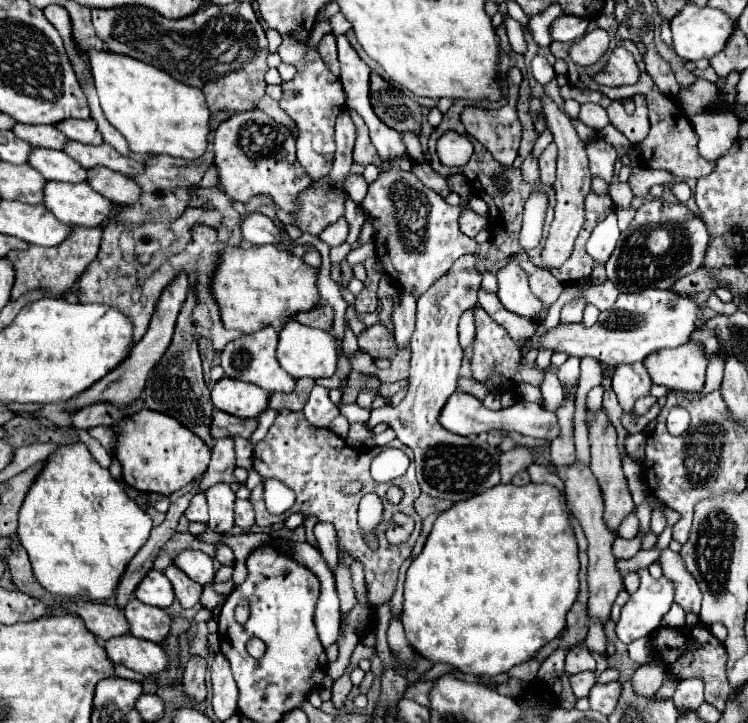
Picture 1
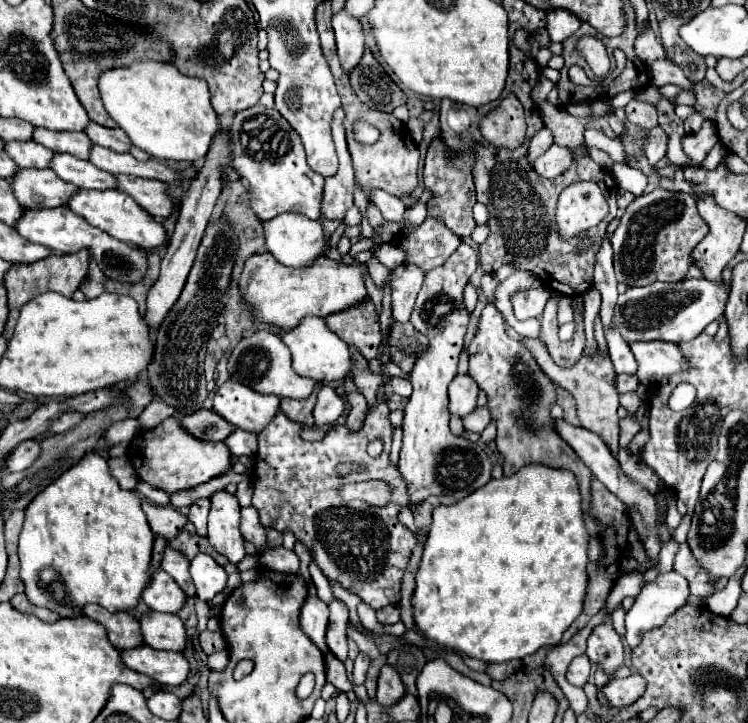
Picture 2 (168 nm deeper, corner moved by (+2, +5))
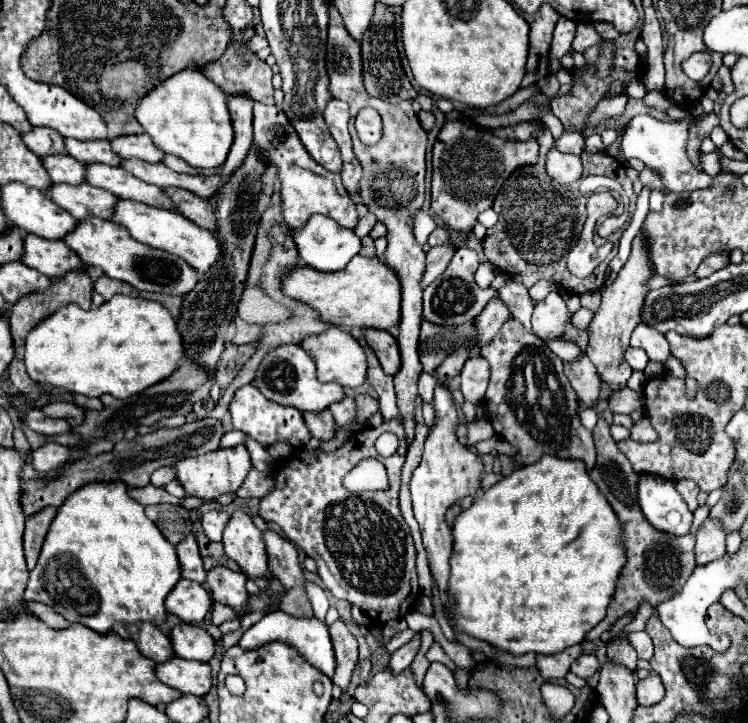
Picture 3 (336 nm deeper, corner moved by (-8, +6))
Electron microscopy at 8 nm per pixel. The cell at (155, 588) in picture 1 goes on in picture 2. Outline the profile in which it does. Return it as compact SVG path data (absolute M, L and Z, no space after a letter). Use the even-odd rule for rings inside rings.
M156 570L152 572L148 586L142 590L142 600L156 612L176 614L186 604L186 594L166 572Z

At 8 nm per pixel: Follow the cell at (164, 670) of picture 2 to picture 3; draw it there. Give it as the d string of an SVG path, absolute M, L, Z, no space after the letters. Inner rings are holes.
M172 657L170 661L156 667L156 675L168 687L196 697L204 697L212 687L212 669L208 663Z

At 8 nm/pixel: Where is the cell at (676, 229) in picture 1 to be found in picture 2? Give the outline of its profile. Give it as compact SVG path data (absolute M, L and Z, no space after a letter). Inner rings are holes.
M652 190L650 194L638 196L620 218L620 224L612 236L614 246L614 270L616 280L626 286L646 286L656 280L660 282L680 282L686 278L688 268L694 264L692 250L696 244L708 234L708 226L696 210L696 198L684 192L668 192L668 190Z

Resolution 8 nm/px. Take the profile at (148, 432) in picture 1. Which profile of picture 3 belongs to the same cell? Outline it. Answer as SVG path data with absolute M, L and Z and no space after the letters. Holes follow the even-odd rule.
M236 445L230 449L216 449L208 455L200 455L196 459L182 459L180 463L174 465L178 471L178 481L184 485L186 495L200 497L204 501L212 501L220 497L222 493L234 493L246 479L248 471L252 469L250 463L250 453L244 445Z

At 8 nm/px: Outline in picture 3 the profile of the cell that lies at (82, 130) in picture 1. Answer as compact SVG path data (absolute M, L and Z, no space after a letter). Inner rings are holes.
M142 133L142 135L128 135L128 137L118 137L118 139L112 139L110 141L112 149L122 157L122 159L130 159L130 157L136 157L136 159L142 159L142 161L148 161L148 163L160 163L164 159L164 151L158 149L150 135L148 133Z

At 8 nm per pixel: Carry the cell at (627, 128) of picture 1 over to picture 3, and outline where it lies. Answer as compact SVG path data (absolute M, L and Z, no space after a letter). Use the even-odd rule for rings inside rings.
M648 91L646 97L644 97L644 101L646 101L650 107L656 107L656 109L660 109L660 111L666 111L666 109L672 105L672 101L670 101L662 91Z

